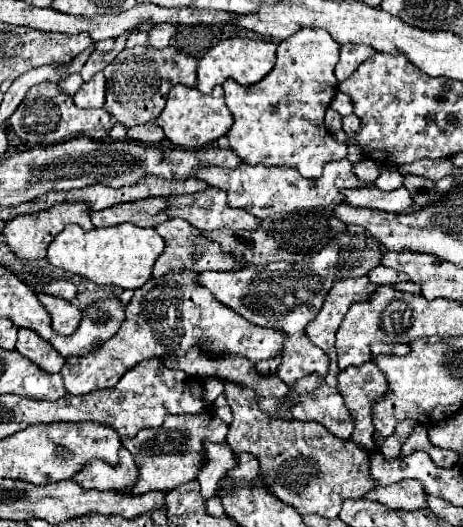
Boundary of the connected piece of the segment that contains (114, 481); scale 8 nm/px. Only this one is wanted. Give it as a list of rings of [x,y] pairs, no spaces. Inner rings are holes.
[[[121,448],[119,466],[105,466],[105,462],[89,462],[75,482],[85,490],[131,490],[137,482],[139,466],[127,448]]]

